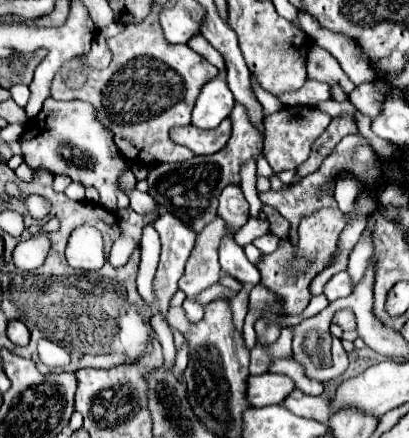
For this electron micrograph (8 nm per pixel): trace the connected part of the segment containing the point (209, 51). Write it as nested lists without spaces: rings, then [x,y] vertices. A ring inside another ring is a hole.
[[[192,35],[190,39],[188,39],[188,43],[186,43],[190,49],[194,49],[198,55],[202,55],[208,63],[212,63],[212,65],[216,65],[218,69],[224,69],[224,65],[222,65],[222,57],[218,57],[218,51],[202,37],[202,35]]]

